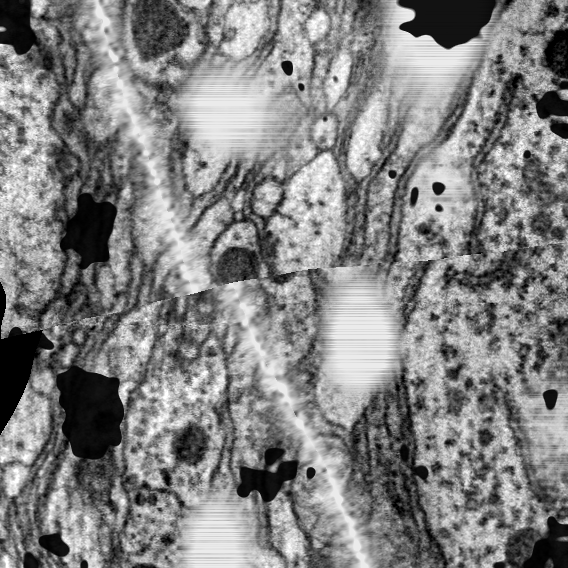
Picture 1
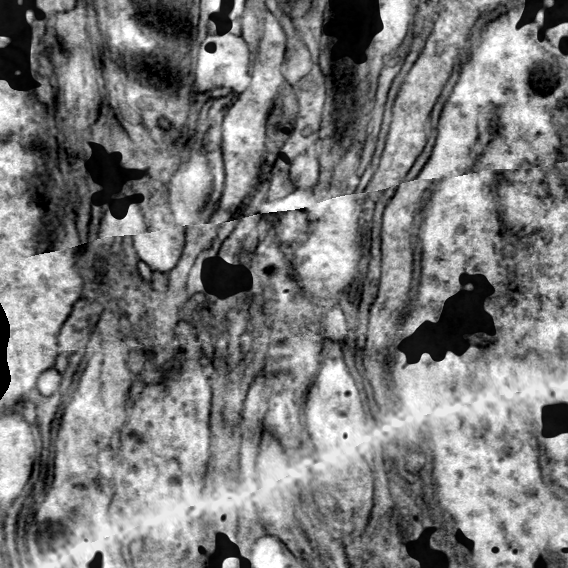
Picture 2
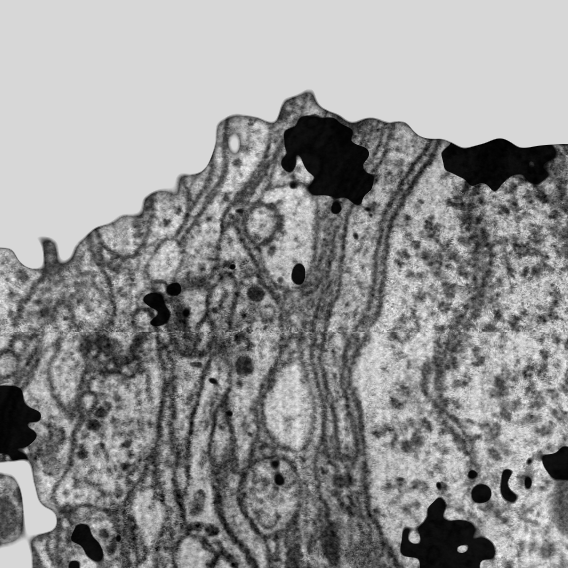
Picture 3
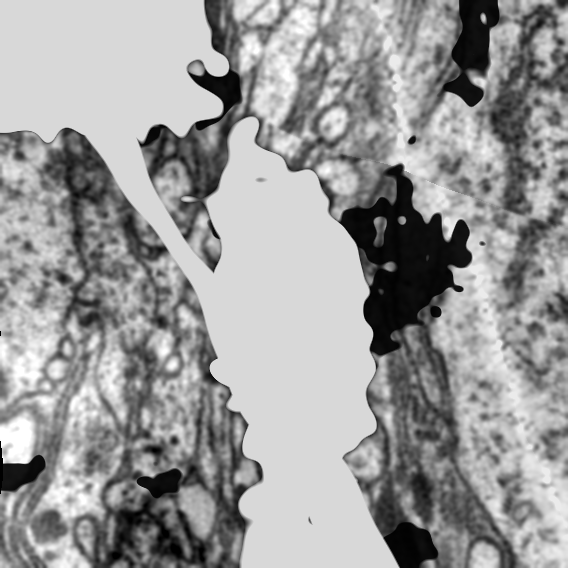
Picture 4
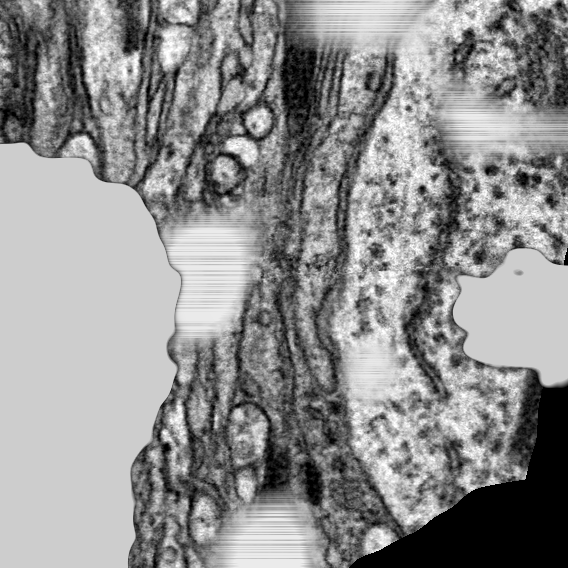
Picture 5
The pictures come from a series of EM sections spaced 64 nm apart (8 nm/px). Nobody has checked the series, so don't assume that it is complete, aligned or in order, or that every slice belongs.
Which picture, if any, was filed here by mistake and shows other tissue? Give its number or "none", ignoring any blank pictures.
none

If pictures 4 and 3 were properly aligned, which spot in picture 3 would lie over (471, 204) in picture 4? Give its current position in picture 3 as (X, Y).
(426, 270)

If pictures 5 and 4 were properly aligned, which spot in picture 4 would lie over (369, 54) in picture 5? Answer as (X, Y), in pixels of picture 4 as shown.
(442, 28)

